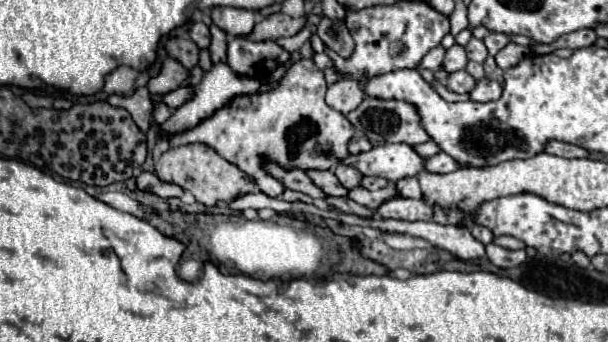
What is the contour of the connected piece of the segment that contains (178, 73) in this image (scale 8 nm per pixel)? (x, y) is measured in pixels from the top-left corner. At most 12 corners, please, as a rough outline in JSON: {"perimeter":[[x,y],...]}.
{"perimeter":[[166,58],[160,74],[148,82],[152,94],[168,94],[188,78],[176,58]]}

